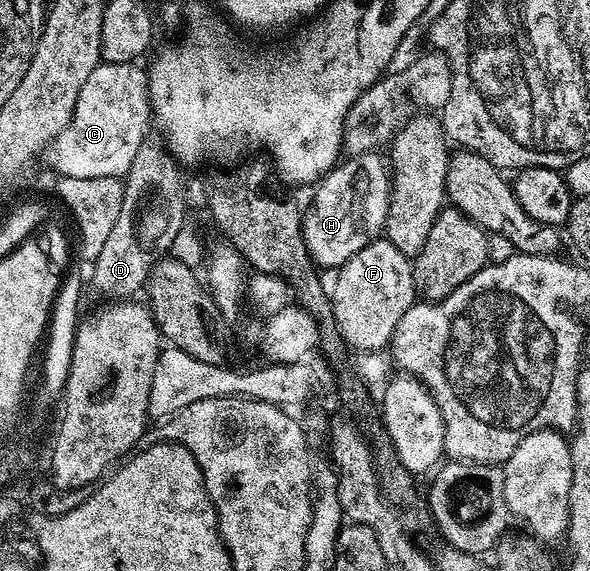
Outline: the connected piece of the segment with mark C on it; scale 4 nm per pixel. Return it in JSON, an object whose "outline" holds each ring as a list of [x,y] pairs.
{"outline":[[[100,62],[89,73],[89,81],[81,85],[71,120],[43,152],[42,162],[47,162],[59,177],[126,176],[137,149],[144,146],[143,130],[149,127],[150,115],[146,70],[135,63]]]}

